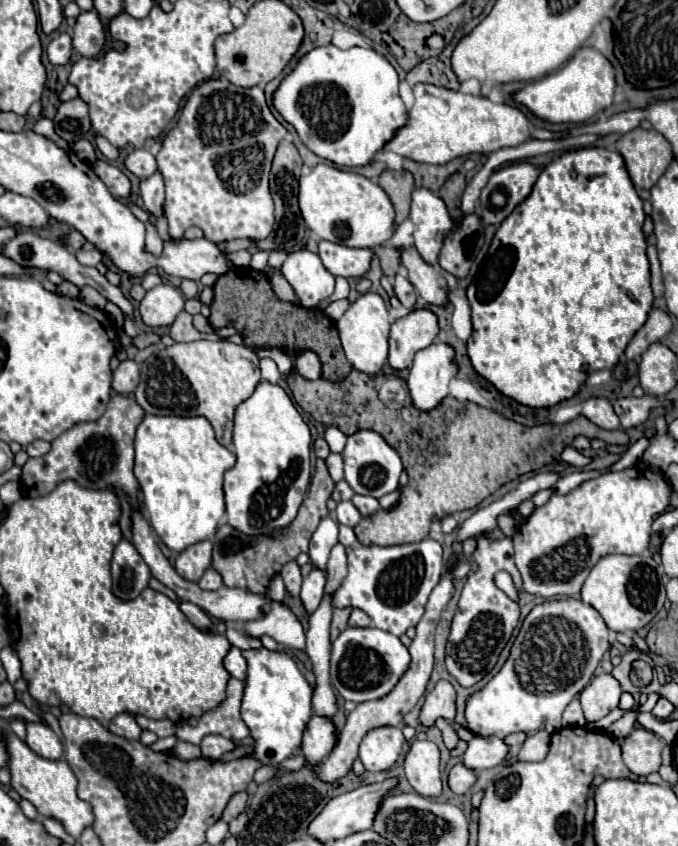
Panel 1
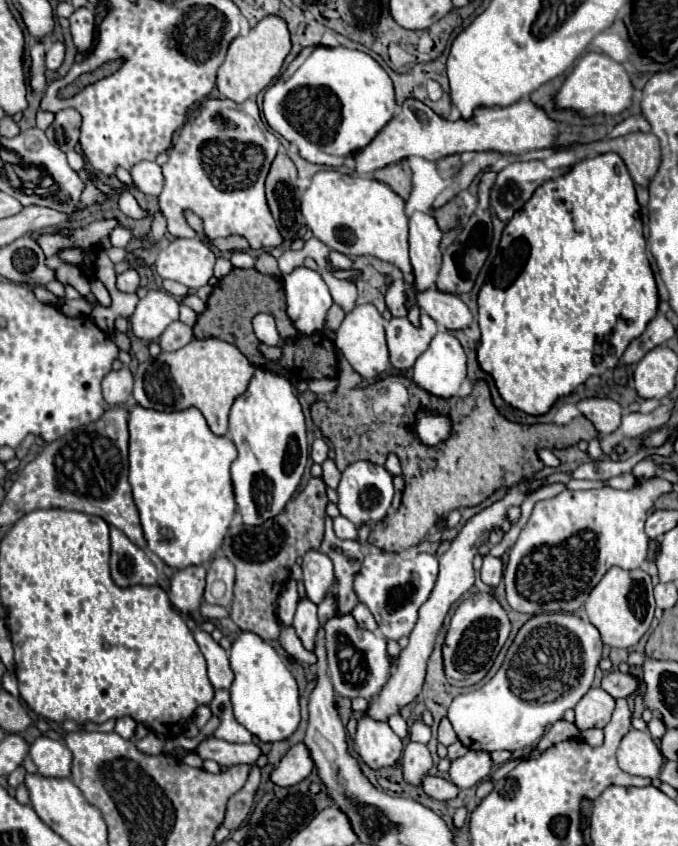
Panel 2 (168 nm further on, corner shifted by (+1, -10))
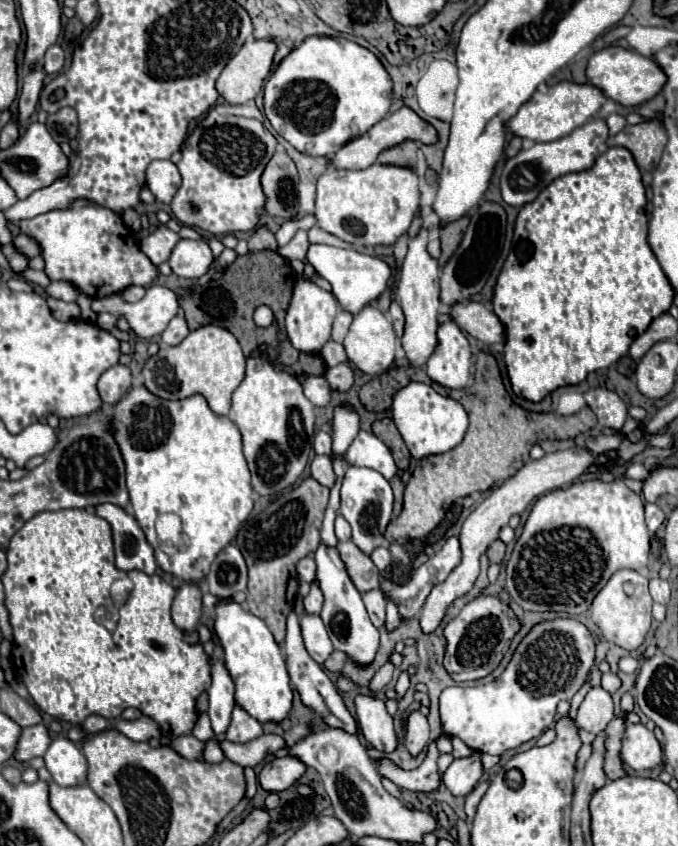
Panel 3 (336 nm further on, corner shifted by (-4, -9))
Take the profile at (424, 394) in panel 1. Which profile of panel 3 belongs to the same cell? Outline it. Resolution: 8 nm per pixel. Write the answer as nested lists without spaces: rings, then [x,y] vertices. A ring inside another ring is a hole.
[[[445,322],[437,330],[437,346],[425,370],[429,378],[445,388],[463,388],[469,382],[471,348],[467,336],[455,322]]]

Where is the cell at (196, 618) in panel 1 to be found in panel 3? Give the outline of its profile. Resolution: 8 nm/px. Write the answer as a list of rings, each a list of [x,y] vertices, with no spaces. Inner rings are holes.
[[[213,662],[211,678],[213,678],[213,684],[209,688],[207,714],[211,718],[211,728],[215,730],[215,734],[223,734],[229,726],[231,710],[235,708],[235,700],[233,700],[235,686],[223,662]]]

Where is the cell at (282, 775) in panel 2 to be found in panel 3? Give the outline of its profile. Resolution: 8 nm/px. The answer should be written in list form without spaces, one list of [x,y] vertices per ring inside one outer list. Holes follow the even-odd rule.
[[[295,756],[275,758],[269,764],[265,764],[265,768],[261,770],[259,784],[267,792],[281,792],[281,790],[287,790],[289,786],[293,786],[305,774],[305,770],[307,770],[307,766]]]

